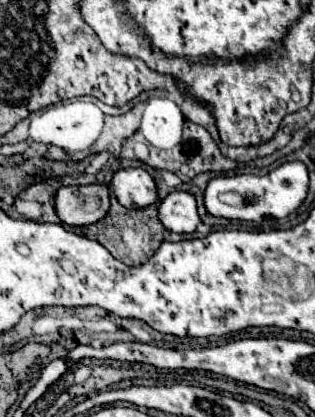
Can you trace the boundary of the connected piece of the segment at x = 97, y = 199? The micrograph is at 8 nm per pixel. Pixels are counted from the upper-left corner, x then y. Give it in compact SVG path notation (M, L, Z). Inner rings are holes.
M91 184L91 192L79 186L63 186L55 194L57 216L69 226L89 226L109 212L109 188Z

